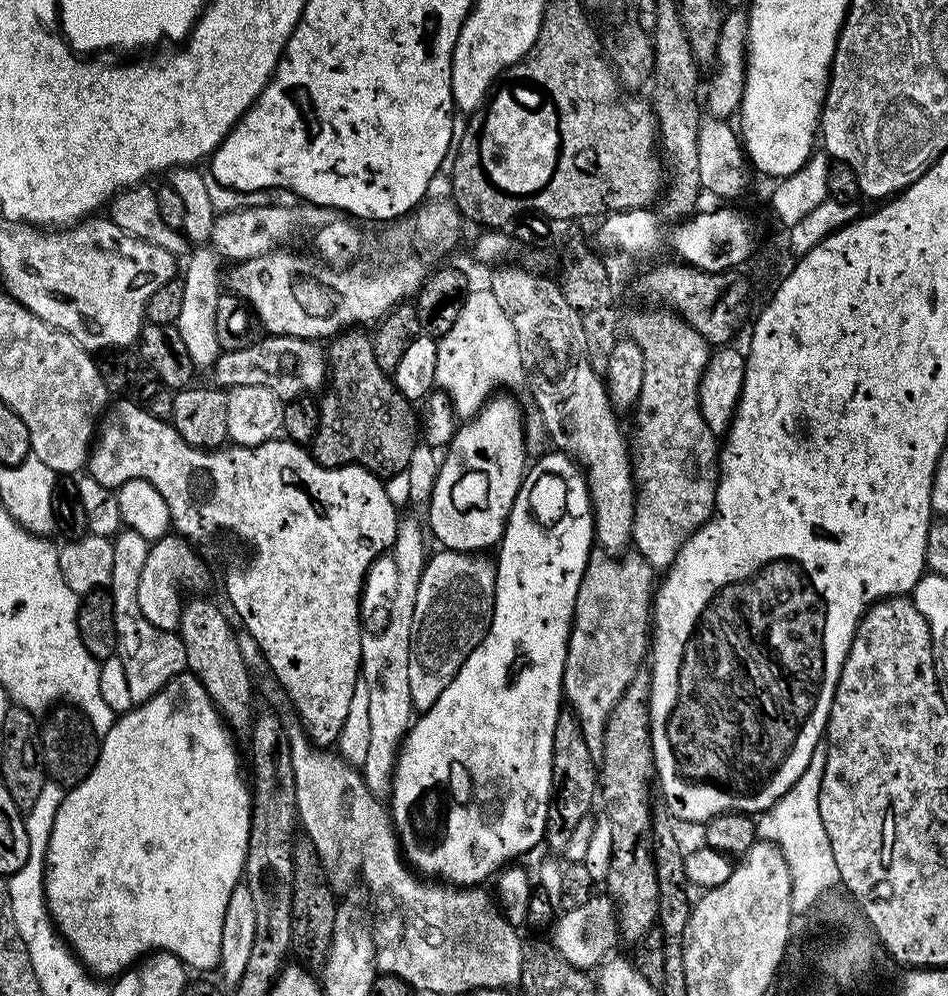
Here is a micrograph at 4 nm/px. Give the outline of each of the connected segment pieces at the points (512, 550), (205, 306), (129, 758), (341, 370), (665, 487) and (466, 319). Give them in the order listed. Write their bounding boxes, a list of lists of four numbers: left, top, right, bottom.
[[390,450,594,886],[174,247,222,370],[44,670,252,978],[310,330,422,478],[627,310,720,570],[435,290,525,418]]

